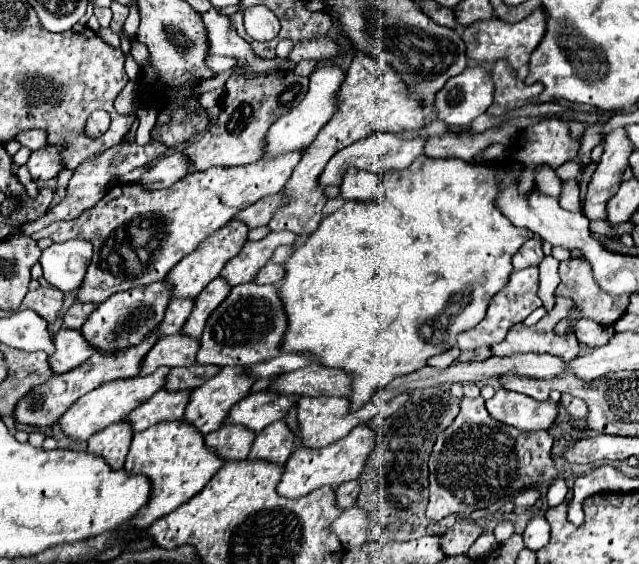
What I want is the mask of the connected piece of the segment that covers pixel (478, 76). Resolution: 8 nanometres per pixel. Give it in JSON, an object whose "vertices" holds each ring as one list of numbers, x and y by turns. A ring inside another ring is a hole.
{"vertices":[[468,68,452,76,434,96,434,110,440,120,452,126,468,126,492,104,492,76,486,68]]}

